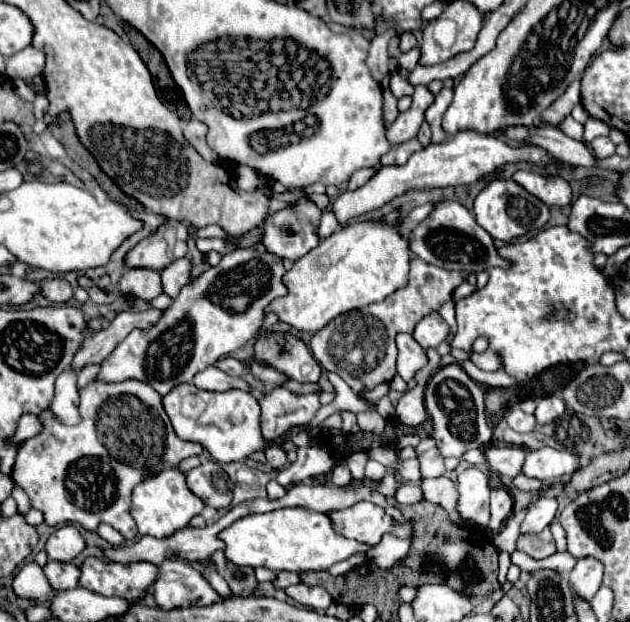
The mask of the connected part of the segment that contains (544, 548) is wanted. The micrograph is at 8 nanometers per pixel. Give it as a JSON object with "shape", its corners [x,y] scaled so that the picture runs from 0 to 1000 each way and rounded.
{"shape":[[[867,847],[854,860],[825,860],[819,870],[819,883],[832,886],[844,899],[867,899],[883,889],[883,873],[873,857],[873,847]]]}

